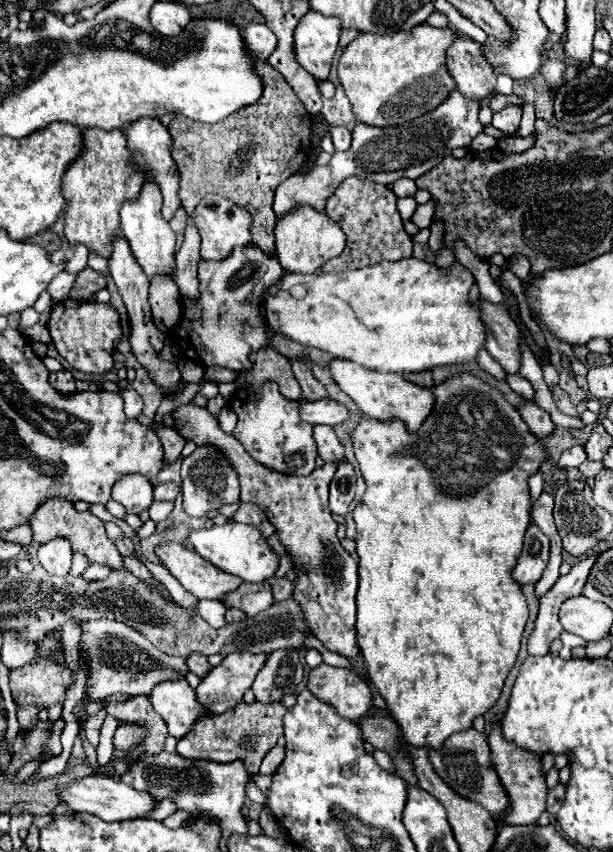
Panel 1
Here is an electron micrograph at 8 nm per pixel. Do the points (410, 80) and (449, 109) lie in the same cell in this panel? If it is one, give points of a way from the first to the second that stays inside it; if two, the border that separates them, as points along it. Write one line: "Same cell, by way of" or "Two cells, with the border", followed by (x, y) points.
Two cells, with the border (358, 123), (385, 128), (411, 122), (423, 116), (426, 112), (433, 112), (448, 98), (452, 90), (457, 89)

